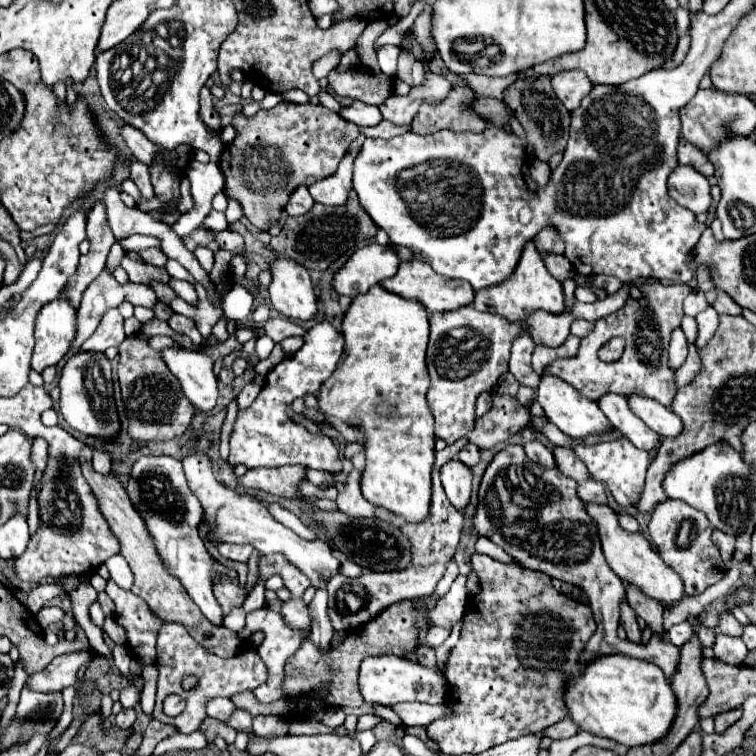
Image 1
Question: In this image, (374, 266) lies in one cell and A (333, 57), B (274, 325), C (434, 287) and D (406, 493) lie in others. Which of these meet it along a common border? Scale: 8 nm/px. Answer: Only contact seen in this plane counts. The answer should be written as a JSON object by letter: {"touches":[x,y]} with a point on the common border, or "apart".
{"A":"apart","B":"apart","C":{"touches":[393,275]},"D":{"touches":[367,291]}}

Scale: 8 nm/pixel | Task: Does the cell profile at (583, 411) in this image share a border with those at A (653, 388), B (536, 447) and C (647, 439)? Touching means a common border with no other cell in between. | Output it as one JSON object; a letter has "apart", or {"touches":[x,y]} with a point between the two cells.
{"A":{"touches":[573,387]},"B":"apart","C":{"touches":[605,415]}}

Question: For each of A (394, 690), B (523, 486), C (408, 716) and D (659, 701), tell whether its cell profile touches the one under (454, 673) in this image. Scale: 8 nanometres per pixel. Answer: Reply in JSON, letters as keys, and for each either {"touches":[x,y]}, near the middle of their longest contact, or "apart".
{"A":{"touches":[447,686]},"B":{"touches":[594,630]},"C":{"touches":[442,718]},"D":{"touches":[564,696]}}

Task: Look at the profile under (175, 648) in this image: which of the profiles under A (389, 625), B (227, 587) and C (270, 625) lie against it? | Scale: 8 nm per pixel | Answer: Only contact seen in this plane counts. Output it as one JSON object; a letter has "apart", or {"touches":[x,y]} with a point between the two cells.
{"A":{"touches":[242,691]},"B":"apart","C":{"touches":[266,667]}}

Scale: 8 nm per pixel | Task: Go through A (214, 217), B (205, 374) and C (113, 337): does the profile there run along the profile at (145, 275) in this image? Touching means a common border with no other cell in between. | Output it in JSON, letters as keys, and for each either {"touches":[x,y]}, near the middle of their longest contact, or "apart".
{"A":"apart","B":"apart","C":"apart"}

